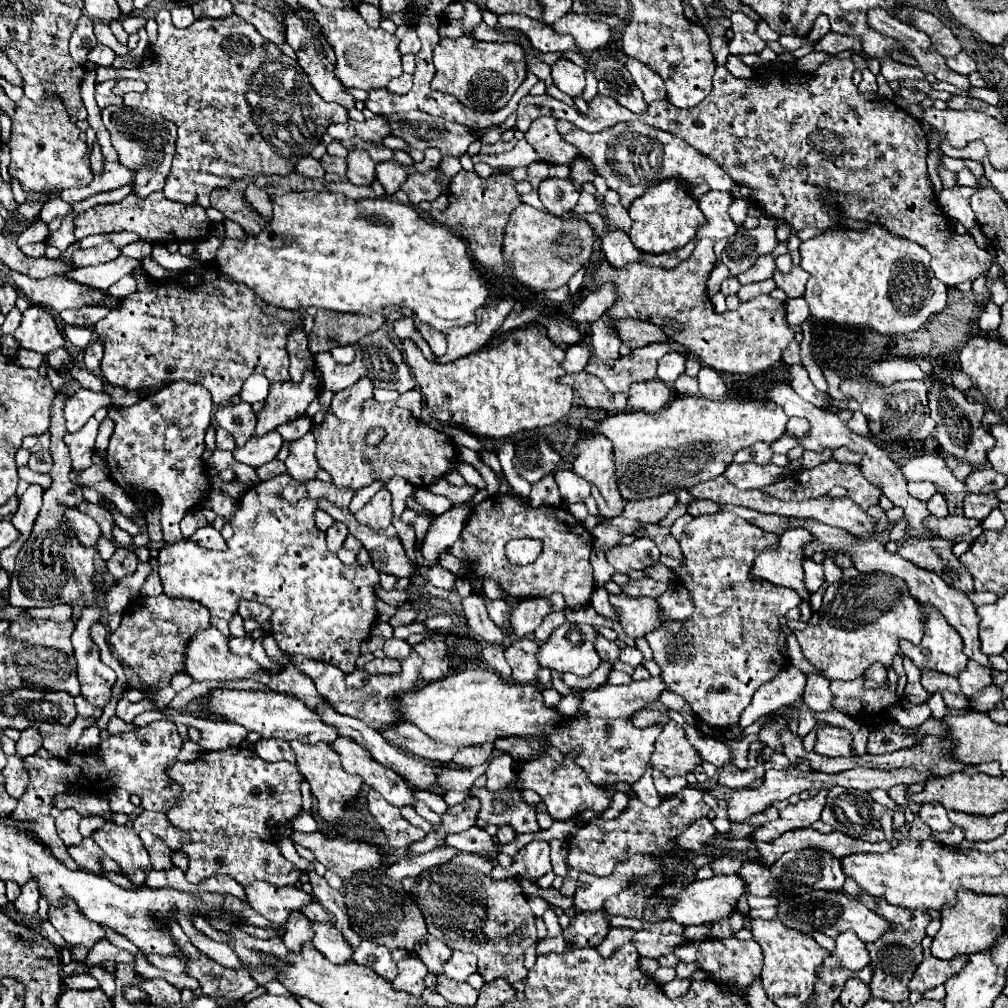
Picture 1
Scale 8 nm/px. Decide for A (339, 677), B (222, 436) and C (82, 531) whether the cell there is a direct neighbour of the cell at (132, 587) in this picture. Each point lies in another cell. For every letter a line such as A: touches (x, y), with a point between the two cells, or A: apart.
A: apart
B: apart
C: apart

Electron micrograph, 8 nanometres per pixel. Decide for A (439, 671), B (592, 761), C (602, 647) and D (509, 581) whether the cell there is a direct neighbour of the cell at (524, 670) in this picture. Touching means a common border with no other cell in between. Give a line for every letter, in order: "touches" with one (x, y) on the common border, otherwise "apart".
A: apart
B: touches (524, 683)
C: apart
D: apart

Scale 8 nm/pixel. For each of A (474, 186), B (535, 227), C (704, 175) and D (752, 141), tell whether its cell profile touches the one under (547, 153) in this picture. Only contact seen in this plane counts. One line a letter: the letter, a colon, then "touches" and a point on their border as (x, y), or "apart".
A: apart
B: apart
C: touches (569, 143)
D: touches (539, 117)

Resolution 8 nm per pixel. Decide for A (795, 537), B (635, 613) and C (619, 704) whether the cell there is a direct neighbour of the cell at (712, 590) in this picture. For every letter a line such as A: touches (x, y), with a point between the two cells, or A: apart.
A: touches (757, 555)
B: touches (654, 629)
C: touches (664, 682)

